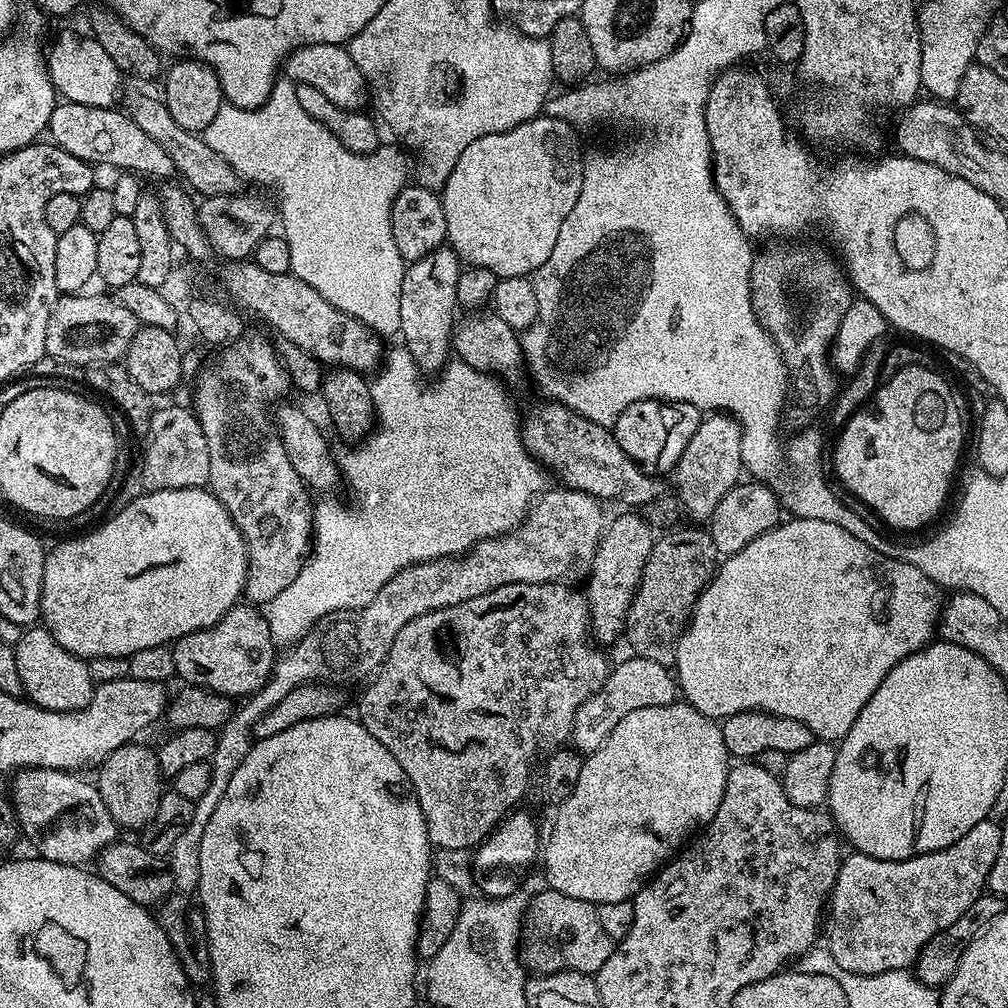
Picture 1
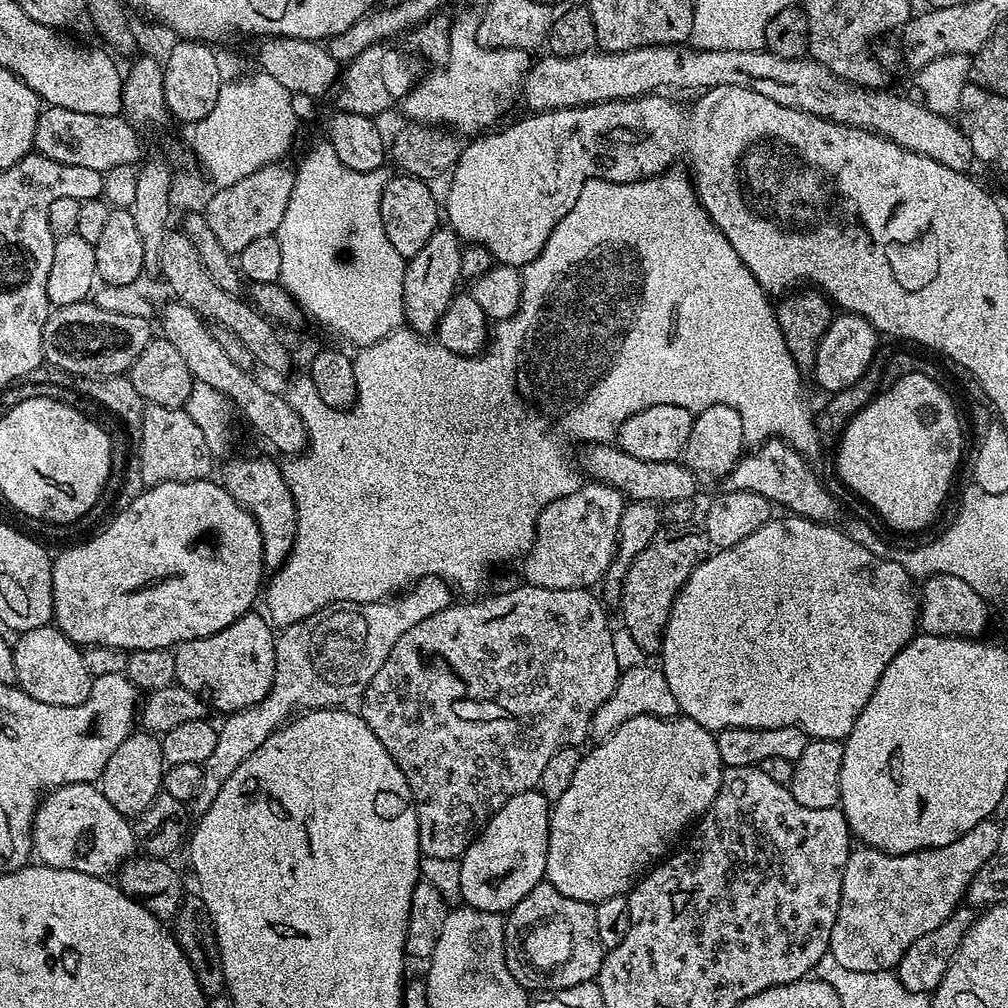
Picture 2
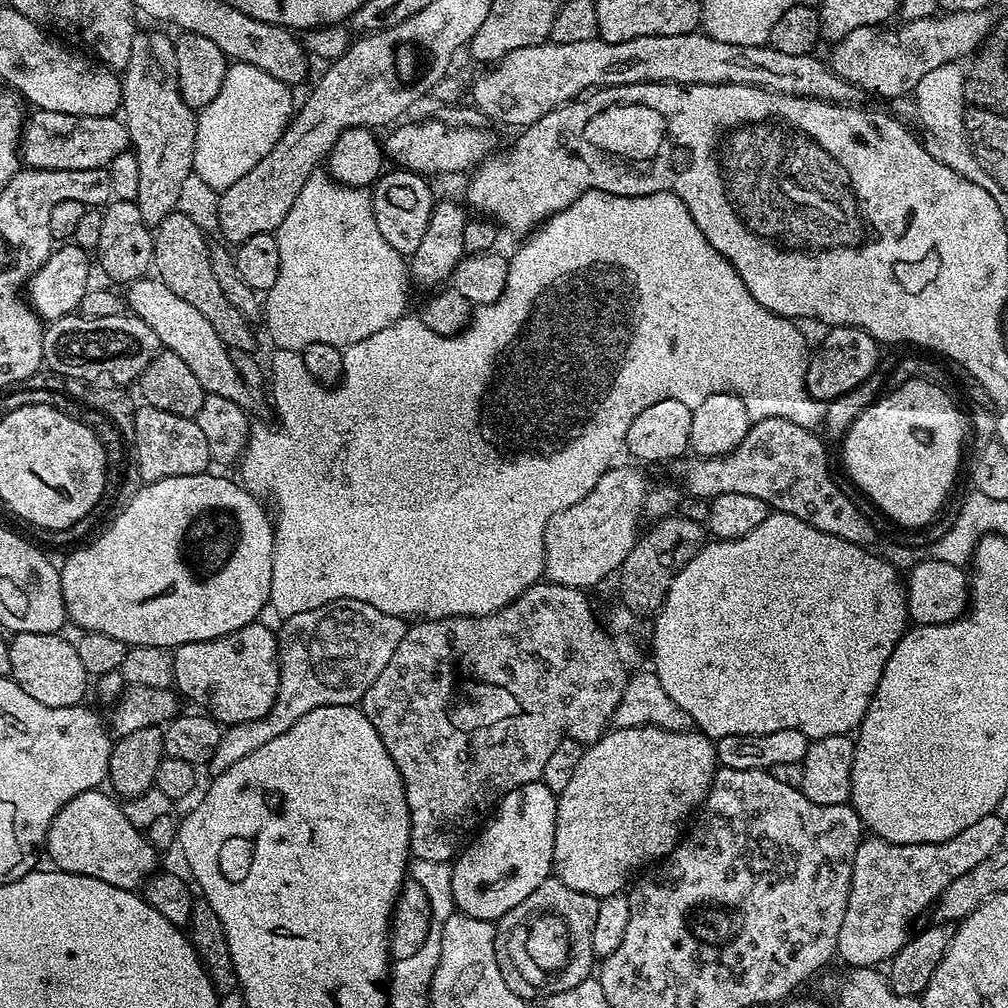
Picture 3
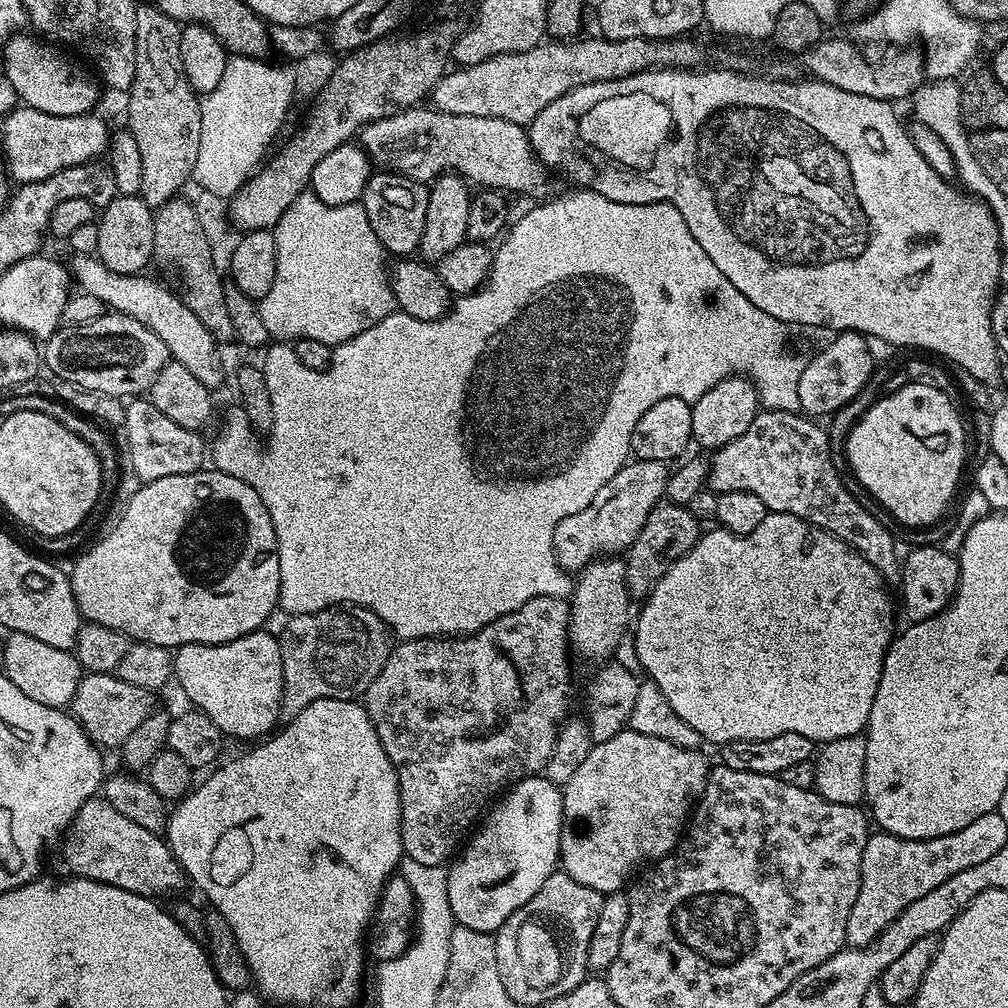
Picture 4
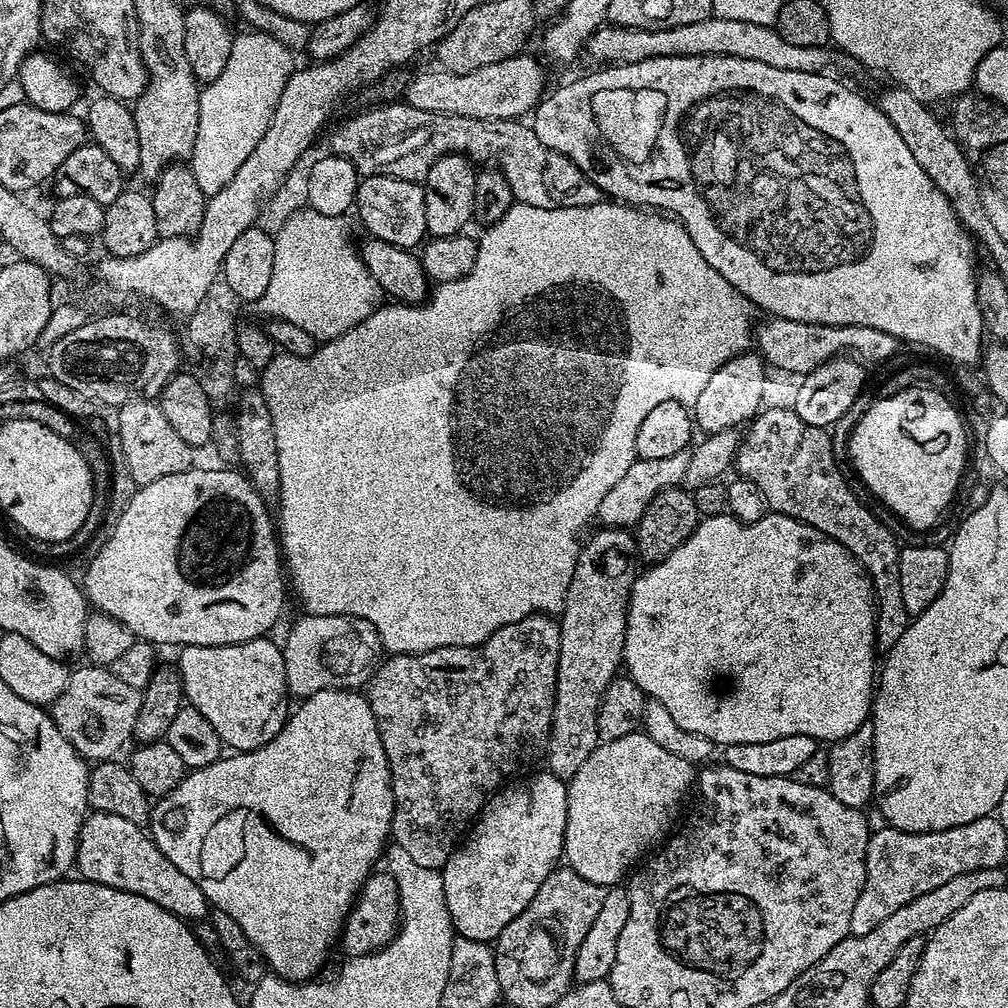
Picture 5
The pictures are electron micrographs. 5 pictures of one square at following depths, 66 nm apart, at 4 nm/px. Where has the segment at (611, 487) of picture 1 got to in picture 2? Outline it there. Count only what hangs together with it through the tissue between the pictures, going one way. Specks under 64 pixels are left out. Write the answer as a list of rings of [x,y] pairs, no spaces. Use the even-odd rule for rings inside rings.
[[[596,442],[582,460],[582,468],[593,481],[608,484],[624,493],[629,501],[648,500],[651,504],[663,505],[669,500],[692,500],[695,497],[698,477],[687,464],[679,459],[662,462],[646,462],[623,452],[612,442]]]

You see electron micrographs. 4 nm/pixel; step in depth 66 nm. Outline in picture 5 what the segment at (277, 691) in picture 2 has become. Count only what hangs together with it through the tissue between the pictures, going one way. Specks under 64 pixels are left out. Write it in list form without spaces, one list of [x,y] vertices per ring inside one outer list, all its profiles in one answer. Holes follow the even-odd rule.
[[[357,616],[301,617],[282,640],[289,697],[313,696],[318,690],[363,689],[382,656],[380,639],[371,622]]]

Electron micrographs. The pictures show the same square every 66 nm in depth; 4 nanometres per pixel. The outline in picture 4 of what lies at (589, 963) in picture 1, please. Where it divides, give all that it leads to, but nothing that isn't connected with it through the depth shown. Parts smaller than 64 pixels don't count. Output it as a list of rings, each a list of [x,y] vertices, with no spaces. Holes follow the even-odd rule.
[[[557,870],[542,882],[542,890],[526,902],[494,934],[496,942],[496,965],[498,978],[502,978],[502,986],[506,986],[506,994],[514,998],[522,1006],[536,1004],[542,1006],[570,990],[574,990],[589,975],[588,950],[590,938],[594,938],[594,926],[598,926],[598,914],[602,910],[605,893],[590,890],[590,886],[582,886],[582,882],[574,882],[570,874]]]

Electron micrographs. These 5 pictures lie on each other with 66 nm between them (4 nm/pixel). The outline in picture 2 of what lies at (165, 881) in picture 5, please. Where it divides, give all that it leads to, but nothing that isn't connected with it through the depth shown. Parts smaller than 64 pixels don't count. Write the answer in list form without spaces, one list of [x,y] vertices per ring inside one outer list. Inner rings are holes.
[[[95,783],[67,784],[51,789],[36,807],[32,823],[32,850],[41,864],[108,878],[119,873],[125,860],[137,848],[138,841],[129,817],[114,810]]]

